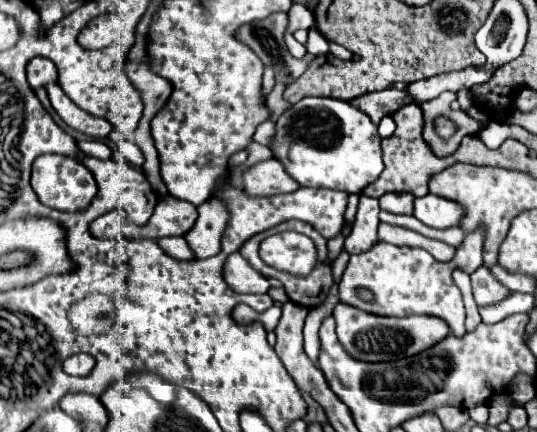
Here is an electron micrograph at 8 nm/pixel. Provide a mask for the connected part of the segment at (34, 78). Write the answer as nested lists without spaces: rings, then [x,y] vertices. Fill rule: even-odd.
[[[35,57],[27,65],[27,81],[33,89],[45,87],[51,82],[57,83],[58,70],[50,59]]]

